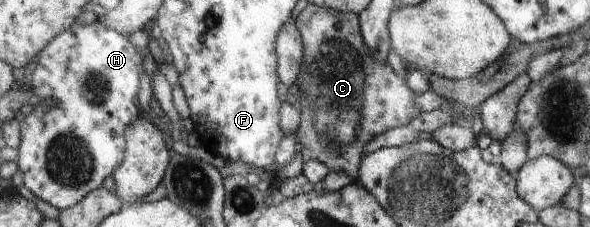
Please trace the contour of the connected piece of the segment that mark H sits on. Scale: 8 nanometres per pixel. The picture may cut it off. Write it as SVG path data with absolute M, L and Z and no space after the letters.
M103 21L94 22L93 24L75 24L68 31L60 34L58 38L52 41L51 45L43 51L41 62L33 73L31 81L31 93L35 93L42 97L42 103L36 106L36 110L26 116L23 121L23 142L19 153L18 166L25 174L25 185L41 197L44 201L56 206L59 210L78 205L83 199L86 199L94 190L99 190L108 177L115 175L119 167L123 165L127 157L127 132L128 125L132 125L136 119L142 116L140 109L140 83L142 83L142 75L144 75L145 57L138 51L138 47L132 43L132 38L122 35L116 29L108 27Z

